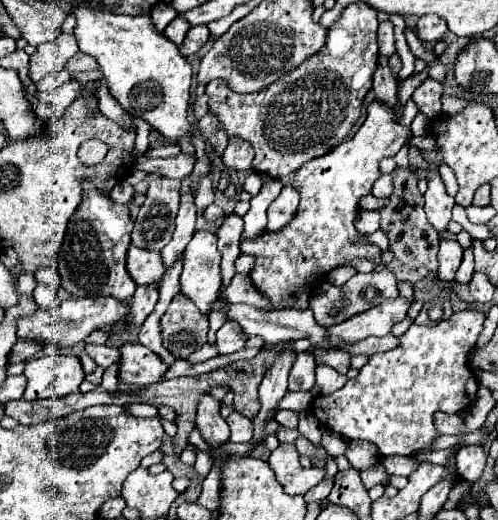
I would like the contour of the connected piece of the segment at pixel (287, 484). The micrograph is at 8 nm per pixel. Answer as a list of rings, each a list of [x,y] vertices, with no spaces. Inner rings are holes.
[[[279,444],[269,456],[269,466],[283,490],[291,496],[307,494],[325,478],[325,468],[303,468],[299,464],[299,452],[293,444]]]

